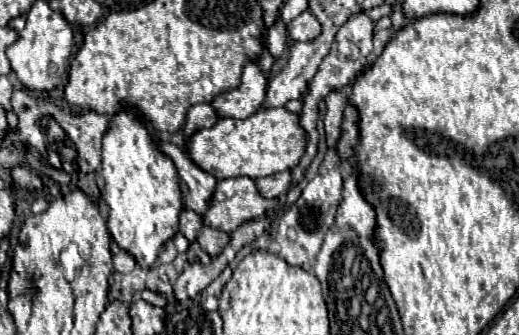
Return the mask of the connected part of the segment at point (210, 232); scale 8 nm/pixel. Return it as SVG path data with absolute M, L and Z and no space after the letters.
M202 227L200 233L198 233L198 243L210 257L216 257L226 247L228 239L230 239L228 233L216 231L212 227Z

